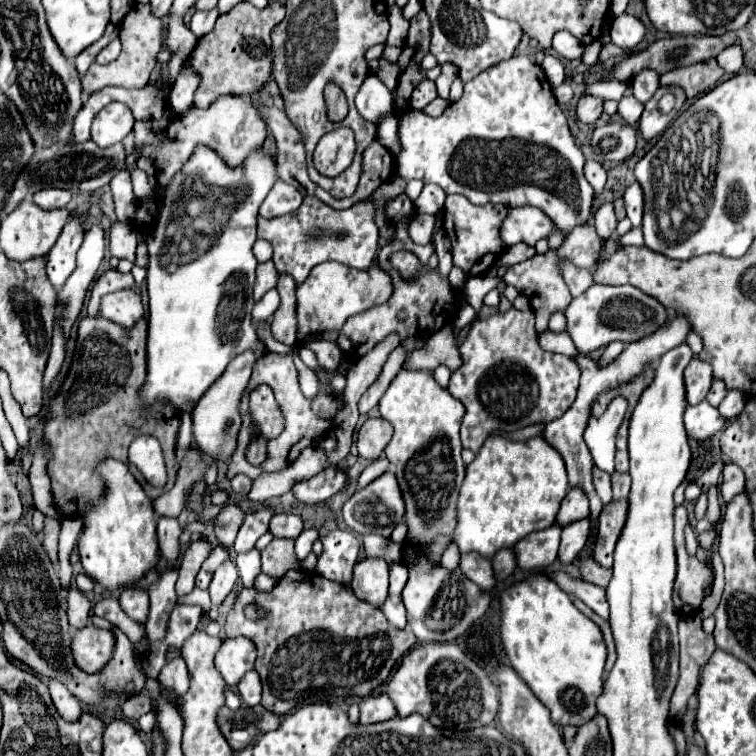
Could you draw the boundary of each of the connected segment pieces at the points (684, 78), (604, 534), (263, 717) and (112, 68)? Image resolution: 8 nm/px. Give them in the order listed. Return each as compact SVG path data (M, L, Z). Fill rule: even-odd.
M715 58L701 62L701 64L693 64L689 68L677 68L673 72L665 72L661 76L661 86L669 86L669 84L677 84L685 90L687 98L695 98L701 92L711 90L723 76L723 68L717 64Z
M613 500L601 510L597 536L593 544L593 560L597 560L597 564L601 564L603 568L611 568L613 564L613 548L625 526L627 510L629 504L625 500Z
M241 704L239 710L221 706L221 712L217 712L217 726L233 750L243 750L259 734L275 730L279 722L281 718L267 712L263 706L249 708Z
M135 2L133 8L127 12L127 16L121 22L119 28L119 40L123 44L123 50L115 62L109 62L105 66L101 64L91 64L85 78L83 78L83 88L85 92L95 92L97 88L103 86L121 86L121 88L143 88L149 78L153 68L157 66L157 54L163 48L163 22L161 18L153 16L149 4L139 4Z

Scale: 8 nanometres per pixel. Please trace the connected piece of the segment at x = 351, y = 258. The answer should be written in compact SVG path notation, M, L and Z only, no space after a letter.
M305 196L297 212L289 212L285 216L275 218L275 220L267 220L267 218L259 216L257 218L257 236L271 242L275 268L279 272L289 272L295 278L295 282L301 284L309 276L309 272L315 264L321 264L321 262L327 262L327 260L335 260L335 262L347 264L347 266L357 268L357 270L369 270L373 266L373 258L377 254L379 230L373 222L373 206L371 206L369 200L359 202L351 208L347 208L347 210L333 210L327 204L323 204L319 198Z

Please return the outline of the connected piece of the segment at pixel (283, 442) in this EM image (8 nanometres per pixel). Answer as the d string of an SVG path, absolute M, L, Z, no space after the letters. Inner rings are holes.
M267 352L265 356L261 356L257 360L257 364L253 366L253 374L251 374L251 380L249 380L249 388L245 390L243 400L241 400L241 412L247 412L249 392L253 388L257 388L259 384L267 384L275 392L275 398L277 398L277 402L279 402L279 406L283 410L283 416L285 416L287 426L285 426L285 432L279 438L267 440L267 454L269 454L269 458L261 466L253 466L245 458L245 452L247 452L247 414L243 414L243 426L241 426L241 432L239 432L239 438L237 438L237 450L235 450L235 454L233 454L231 462L229 462L229 472L243 472L251 480L257 480L261 474L281 472L281 470L289 468L307 446L311 446L319 436L325 436L333 428L337 412L341 412L341 408L345 408L345 400L341 398L341 392L337 392L337 390L331 388L331 378L333 378L331 372L317 370L317 378L319 378L317 396L315 398L307 398L301 392L299 372L297 372L297 368L293 366L293 362L291 362L291 358L287 354Z

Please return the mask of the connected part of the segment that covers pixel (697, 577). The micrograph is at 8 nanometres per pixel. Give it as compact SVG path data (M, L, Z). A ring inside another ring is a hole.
M684 506L675 508L674 544L677 558L677 573L673 586L673 602L677 611L683 614L697 612L703 602L703 586L707 582L709 568L697 558L689 558L685 552L685 536L683 530L687 526L687 510Z

